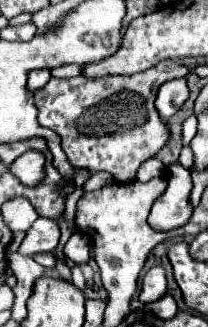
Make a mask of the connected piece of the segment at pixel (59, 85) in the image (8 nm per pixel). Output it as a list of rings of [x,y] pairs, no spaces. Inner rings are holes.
[[[172,60],[161,61],[156,66],[133,75],[116,75],[104,79],[88,79],[88,77],[72,77],[72,79],[50,79],[42,89],[34,93],[38,107],[38,123],[56,131],[62,137],[62,149],[68,155],[72,167],[86,167],[90,171],[108,171],[116,177],[118,183],[132,181],[136,177],[136,169],[142,161],[156,157],[156,153],[168,143],[170,129],[160,119],[156,111],[156,95],[159,87],[167,80],[185,77],[190,70]]]

